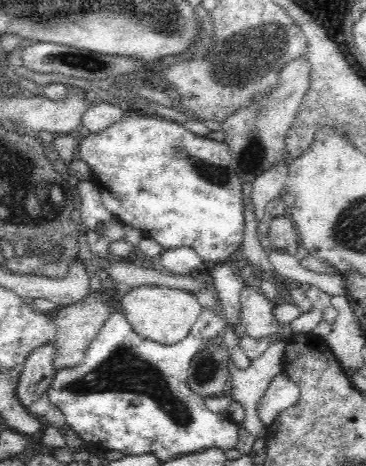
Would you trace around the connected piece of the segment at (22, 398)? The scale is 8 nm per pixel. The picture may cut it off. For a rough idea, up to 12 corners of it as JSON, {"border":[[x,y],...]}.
{"border":[[50,341],[20,367],[16,396],[26,410],[52,385]]}

